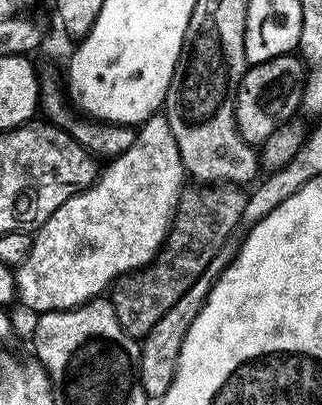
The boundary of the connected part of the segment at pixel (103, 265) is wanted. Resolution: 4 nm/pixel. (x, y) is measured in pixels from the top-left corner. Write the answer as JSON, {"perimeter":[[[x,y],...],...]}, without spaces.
{"perimeter":[[[164,113],[152,114],[140,123],[131,148],[110,162],[113,163],[100,171],[97,181],[88,190],[64,202],[42,226],[37,227],[33,247],[16,267],[16,301],[21,301],[29,310],[37,310],[38,315],[50,314],[52,310],[72,310],[74,306],[98,297],[105,285],[106,289],[122,274],[149,265],[165,242],[177,196],[187,175],[179,156],[179,144],[175,144],[175,136],[171,136],[171,124],[167,124]]]}

